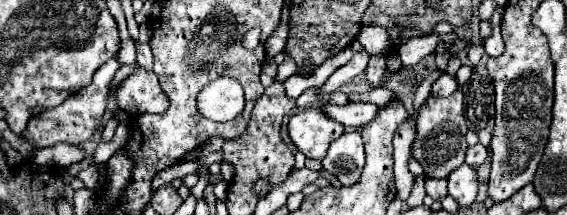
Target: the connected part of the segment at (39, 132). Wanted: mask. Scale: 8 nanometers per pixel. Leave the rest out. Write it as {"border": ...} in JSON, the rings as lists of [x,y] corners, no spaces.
{"border":[[[116,57],[106,61],[94,75],[92,83],[88,87],[82,87],[82,91],[76,91],[74,95],[70,95],[60,107],[54,107],[50,111],[42,111],[40,115],[32,117],[28,121],[28,127],[22,131],[22,139],[26,139],[32,149],[42,149],[42,147],[52,147],[56,143],[68,143],[68,145],[80,145],[86,139],[90,139],[94,135],[94,131],[100,129],[100,121],[102,115],[106,111],[106,103],[110,97],[108,85],[114,79],[114,73],[118,71],[118,61]]]}

